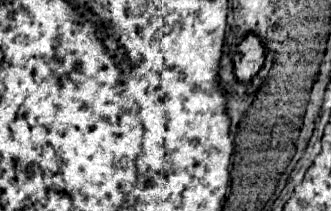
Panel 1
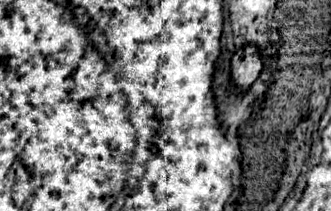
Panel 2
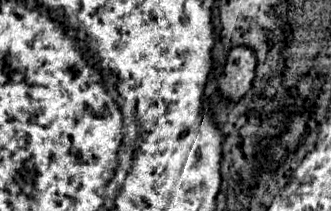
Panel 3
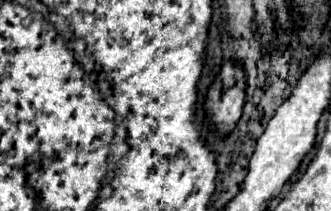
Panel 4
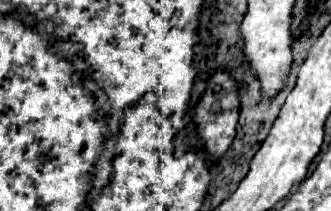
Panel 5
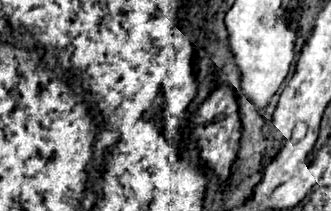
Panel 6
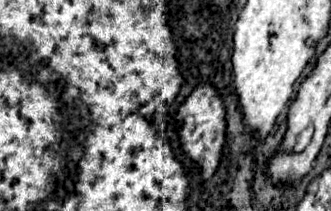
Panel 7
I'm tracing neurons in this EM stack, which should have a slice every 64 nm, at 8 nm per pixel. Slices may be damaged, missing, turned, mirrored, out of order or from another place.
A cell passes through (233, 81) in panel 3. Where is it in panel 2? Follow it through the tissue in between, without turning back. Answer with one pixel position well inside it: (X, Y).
(246, 67)

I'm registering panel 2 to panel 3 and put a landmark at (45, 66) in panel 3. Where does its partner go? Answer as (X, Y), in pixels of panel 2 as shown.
(47, 58)

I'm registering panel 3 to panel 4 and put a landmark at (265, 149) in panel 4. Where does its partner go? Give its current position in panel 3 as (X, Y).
(267, 139)

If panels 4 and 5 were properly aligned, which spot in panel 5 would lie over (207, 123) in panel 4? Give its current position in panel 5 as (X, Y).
(207, 124)

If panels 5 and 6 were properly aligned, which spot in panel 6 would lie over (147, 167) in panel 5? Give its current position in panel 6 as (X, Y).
(155, 175)

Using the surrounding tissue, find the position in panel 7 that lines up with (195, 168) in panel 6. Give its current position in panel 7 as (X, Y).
(187, 159)

